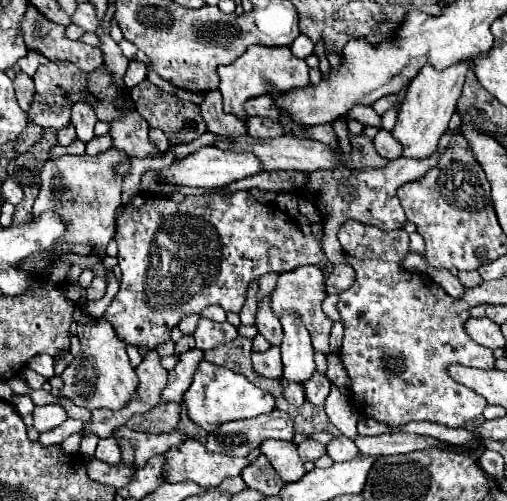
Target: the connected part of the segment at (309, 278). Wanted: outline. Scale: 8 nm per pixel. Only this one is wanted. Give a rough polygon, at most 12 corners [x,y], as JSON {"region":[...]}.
{"region":[[314,264],[284,274],[272,310],[298,312],[314,350],[328,354],[332,320],[320,308],[322,270]]}

